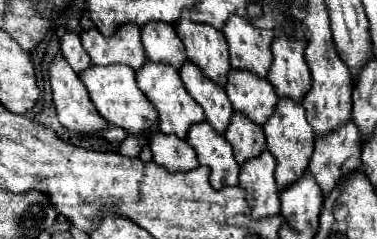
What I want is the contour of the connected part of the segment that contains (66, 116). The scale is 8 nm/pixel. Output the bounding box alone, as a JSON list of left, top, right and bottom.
[49,54,109,136]

